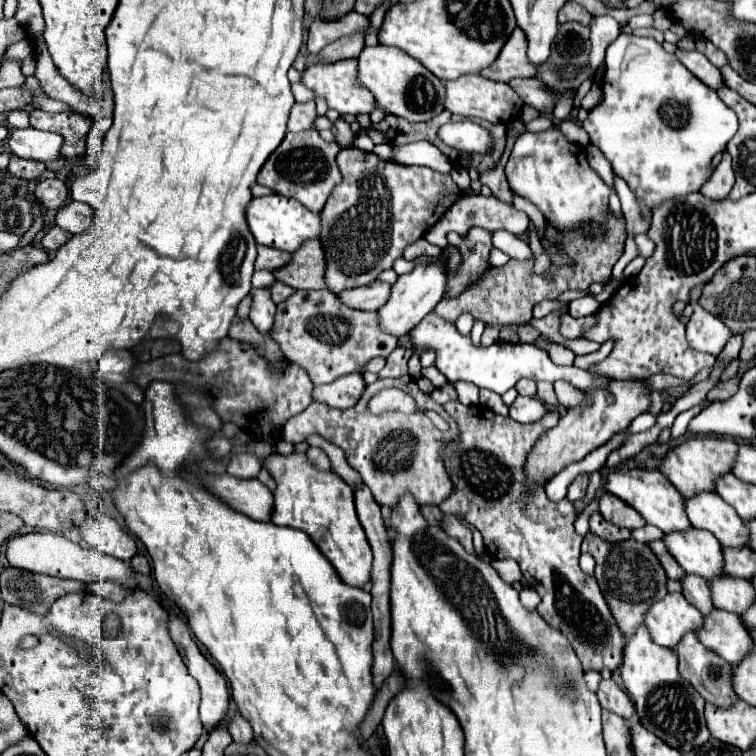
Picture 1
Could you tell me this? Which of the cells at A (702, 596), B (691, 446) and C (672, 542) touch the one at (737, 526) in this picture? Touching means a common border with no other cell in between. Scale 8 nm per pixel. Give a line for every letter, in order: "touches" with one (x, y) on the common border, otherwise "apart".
A: apart
B: touches (700, 492)
C: touches (709, 532)

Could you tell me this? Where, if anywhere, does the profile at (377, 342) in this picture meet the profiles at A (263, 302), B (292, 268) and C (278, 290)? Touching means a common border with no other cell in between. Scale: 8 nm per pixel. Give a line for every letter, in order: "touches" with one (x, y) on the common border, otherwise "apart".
A: touches (274, 319)
B: touches (310, 289)
C: touches (287, 297)

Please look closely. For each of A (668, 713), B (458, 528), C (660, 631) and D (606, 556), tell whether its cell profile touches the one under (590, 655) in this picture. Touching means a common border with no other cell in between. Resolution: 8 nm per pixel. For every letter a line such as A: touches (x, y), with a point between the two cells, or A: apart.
A: touches (620, 653)
B: touches (451, 513)
C: apart
D: touches (608, 608)

